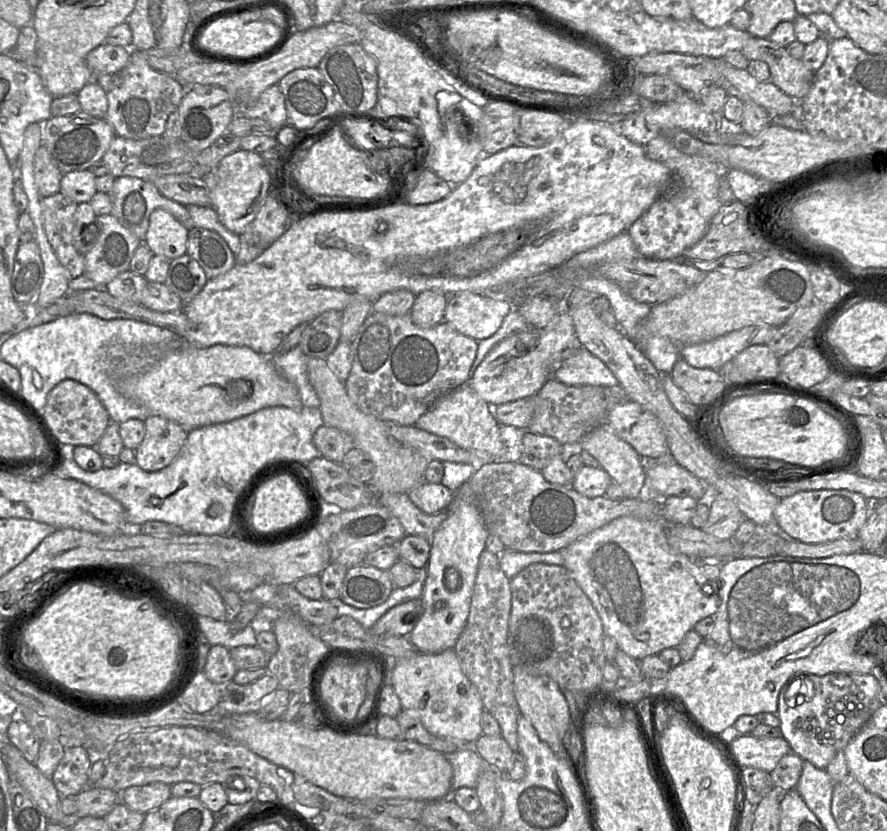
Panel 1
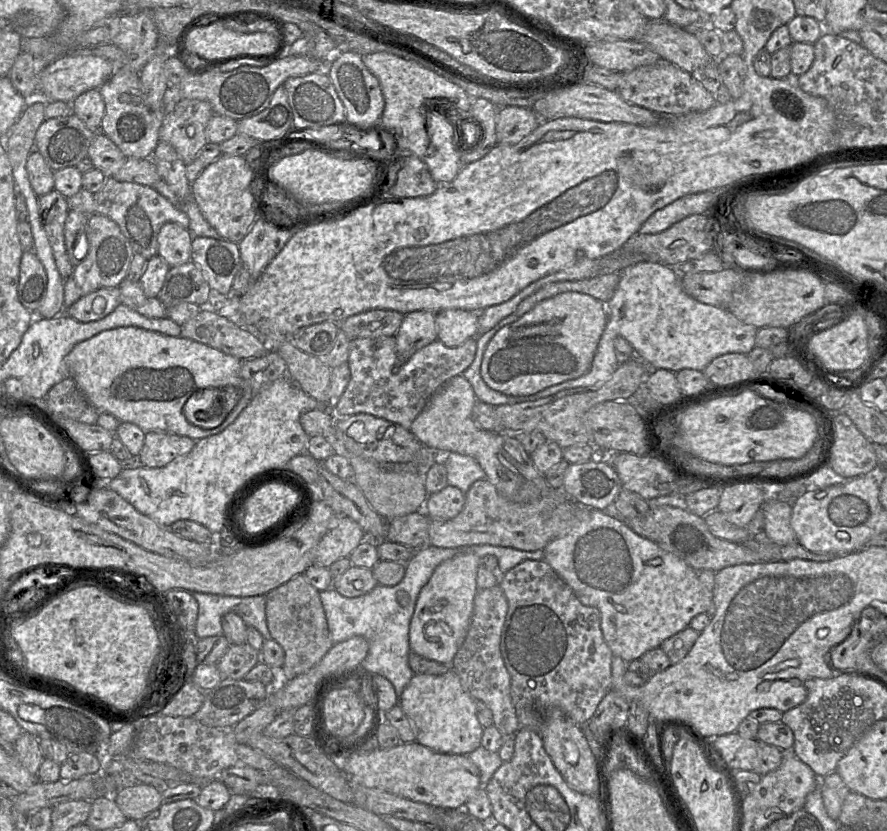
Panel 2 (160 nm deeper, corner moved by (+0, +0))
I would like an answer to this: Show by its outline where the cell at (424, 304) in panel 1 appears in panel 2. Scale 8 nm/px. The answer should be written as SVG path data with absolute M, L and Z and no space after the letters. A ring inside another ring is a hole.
M420 310L404 315L394 335L397 355L401 360L408 360L416 351L437 340L435 314Z

